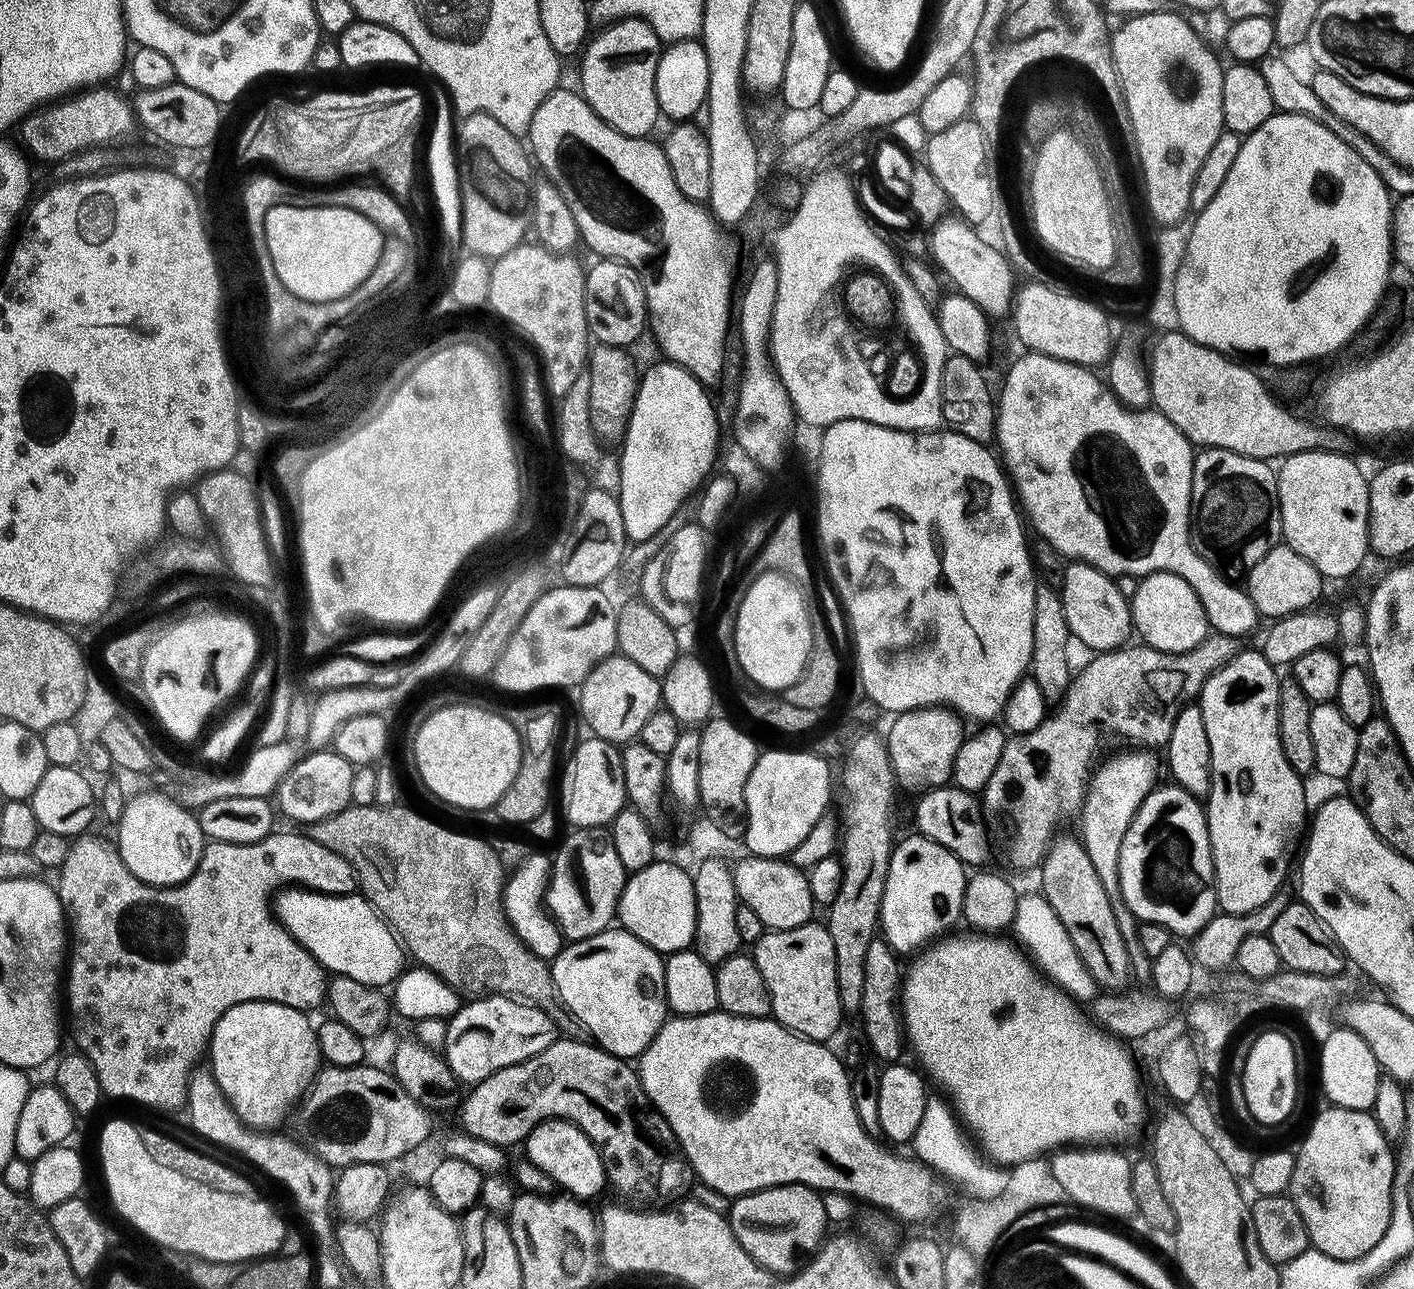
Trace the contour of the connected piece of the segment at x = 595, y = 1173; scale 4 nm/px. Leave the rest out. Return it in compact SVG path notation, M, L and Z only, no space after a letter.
M542 1120L535 1126L537 1128L533 1132L531 1129L527 1133L522 1145L523 1151L528 1151L525 1152L527 1159L532 1160L538 1170L545 1172L556 1183L557 1189L588 1202L591 1201L591 1196L598 1195L606 1188L602 1158L594 1142L590 1142L590 1138L586 1138L586 1134L578 1130L578 1126L574 1126L569 1120Z

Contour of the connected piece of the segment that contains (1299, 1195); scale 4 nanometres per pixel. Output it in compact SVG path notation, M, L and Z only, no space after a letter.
M1335 1106L1325 1109L1317 1114L1300 1144L1300 1152L1295 1153L1296 1173L1292 1175L1290 1192L1305 1222L1311 1247L1330 1258L1357 1260L1378 1246L1382 1234L1386 1234L1386 1226L1390 1226L1397 1157L1371 1111L1359 1112Z

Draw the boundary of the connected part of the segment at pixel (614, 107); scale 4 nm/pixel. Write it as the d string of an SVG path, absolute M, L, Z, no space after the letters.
M638 17L614 20L609 28L602 29L597 36L595 33L584 45L582 55L578 60L580 63L580 85L578 88L584 101L614 130L627 136L647 137L651 133L648 131L655 126L656 119L661 119L662 116L656 93L656 75L658 74L662 41L645 20Z

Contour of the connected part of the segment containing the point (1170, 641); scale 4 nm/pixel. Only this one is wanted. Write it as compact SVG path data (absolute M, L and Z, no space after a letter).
M1151 572L1137 584L1136 593L1130 596L1135 635L1160 651L1195 653L1195 648L1210 636L1210 629L1206 610L1198 602L1198 594L1190 590L1190 582L1169 572Z

